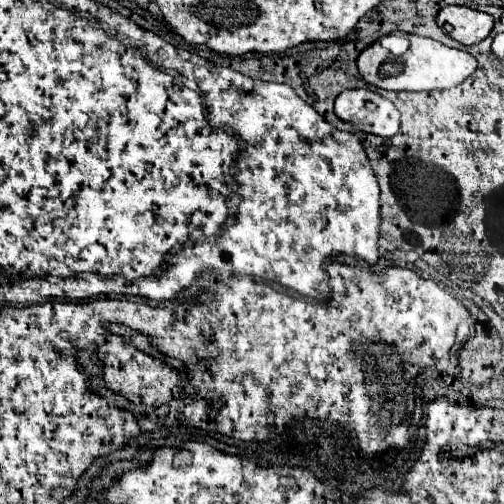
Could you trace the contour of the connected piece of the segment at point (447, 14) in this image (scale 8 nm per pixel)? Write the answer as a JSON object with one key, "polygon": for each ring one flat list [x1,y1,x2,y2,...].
{"polygon":[[448,5,444,7,438,17,436,23,440,23,440,27,444,29,444,25,452,25,454,31,448,33,452,39,460,41,462,45,474,45,480,43,482,39,486,39,494,27,494,19,486,13,468,9,468,7,460,7,460,5]]}

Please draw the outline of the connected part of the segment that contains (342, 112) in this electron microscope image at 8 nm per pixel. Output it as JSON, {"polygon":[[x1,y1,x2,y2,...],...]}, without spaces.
{"polygon":[[348,89,336,97,336,115,342,121,352,123,356,129,394,137,400,129,400,111,382,95,370,89]]}

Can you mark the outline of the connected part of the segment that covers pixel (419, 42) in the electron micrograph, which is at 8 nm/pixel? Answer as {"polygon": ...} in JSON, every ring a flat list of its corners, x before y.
{"polygon":[[406,35,410,47,402,55,392,55,380,45,380,41,366,47,358,57,358,71,362,77,380,89,386,91,432,91,432,89,452,89,466,81,476,71,476,59,468,51,452,49,444,43,438,43,428,37]]}

